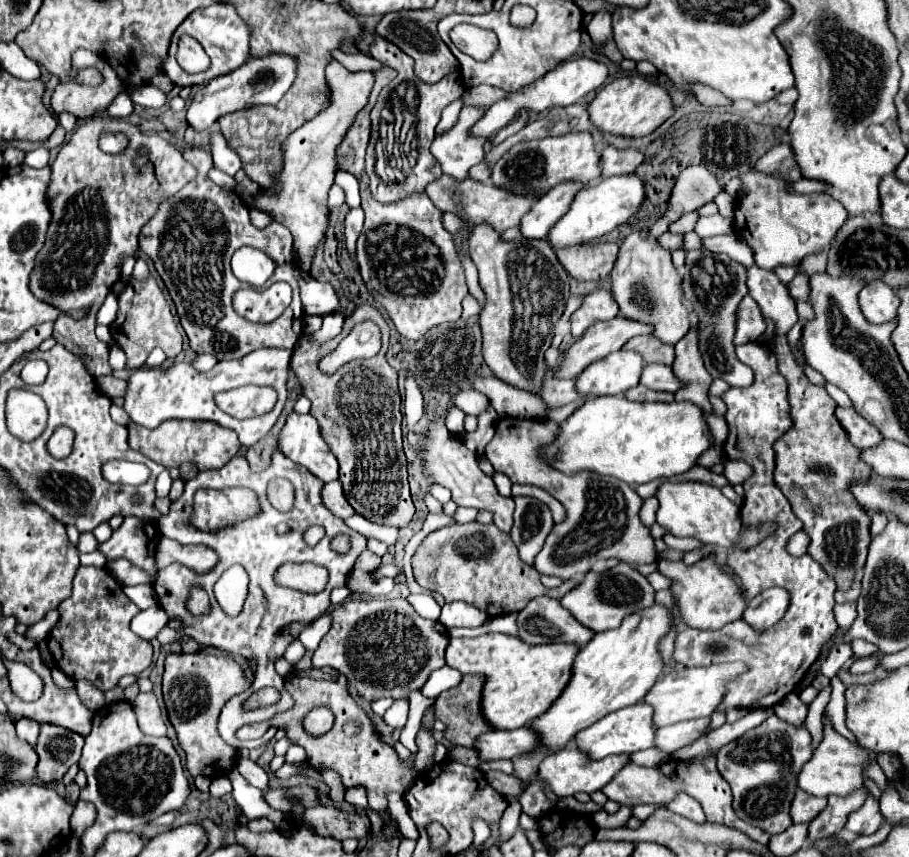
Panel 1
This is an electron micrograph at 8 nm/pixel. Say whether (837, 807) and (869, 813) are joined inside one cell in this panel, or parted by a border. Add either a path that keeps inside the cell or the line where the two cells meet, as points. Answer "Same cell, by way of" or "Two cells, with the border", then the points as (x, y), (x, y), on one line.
Two cells, with the border (846, 827), (849, 815), (853, 811), (856, 811), (858, 808), (861, 808), (865, 804), (865, 801), (867, 800), (867, 797), (870, 794)

